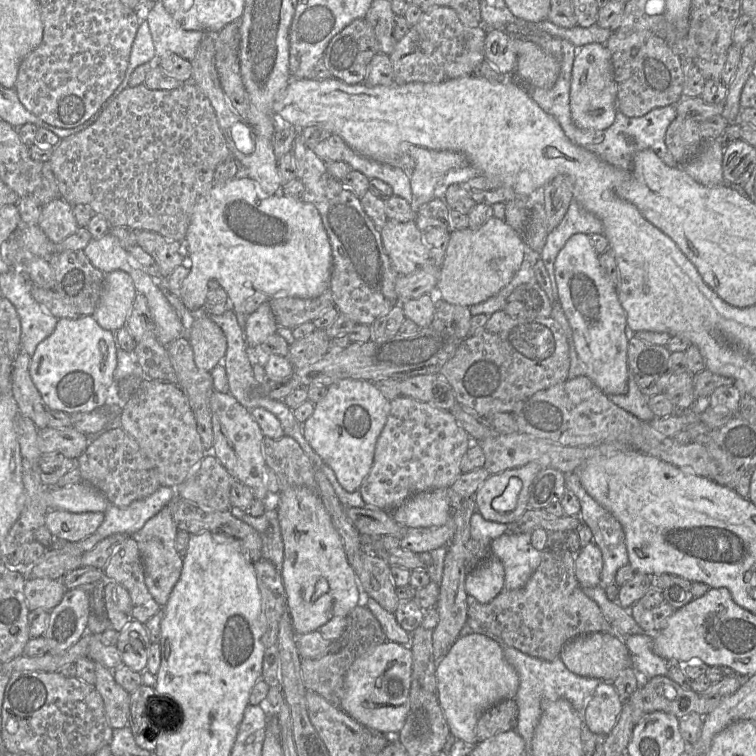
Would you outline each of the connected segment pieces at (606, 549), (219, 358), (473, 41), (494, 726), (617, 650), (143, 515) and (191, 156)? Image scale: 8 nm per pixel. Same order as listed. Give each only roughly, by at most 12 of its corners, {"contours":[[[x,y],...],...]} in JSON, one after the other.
{"contours":[[[577,472],[564,473],[578,498],[580,519],[603,558],[600,586],[615,583],[629,564],[618,520],[584,489]],[[209,316],[186,336],[199,369],[222,363],[226,337]],[[422,12],[389,55],[394,83],[476,75],[488,29]],[[515,699],[486,710],[476,726],[481,743],[514,730],[518,718]],[[606,632],[567,642],[572,673],[613,682],[632,667],[625,643]],[[160,486],[126,507],[109,504],[95,532],[132,537],[175,496]],[[190,80],[127,87],[48,163],[60,199],[183,242],[232,156]]]}

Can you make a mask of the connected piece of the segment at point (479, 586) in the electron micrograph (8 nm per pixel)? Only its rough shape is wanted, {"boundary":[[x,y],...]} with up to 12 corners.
{"boundary":[[490,554],[467,573],[466,592],[487,603],[504,589],[503,564]]}

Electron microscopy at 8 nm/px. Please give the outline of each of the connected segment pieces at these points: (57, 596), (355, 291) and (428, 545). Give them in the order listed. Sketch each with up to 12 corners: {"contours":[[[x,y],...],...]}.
{"contours":[[[27,577],[29,610],[50,612],[67,590],[61,579]],[[299,133],[302,200],[332,252],[335,307],[371,325],[398,304],[398,275],[360,198]],[[452,518],[442,526],[408,528],[400,547],[414,553],[448,546]]]}

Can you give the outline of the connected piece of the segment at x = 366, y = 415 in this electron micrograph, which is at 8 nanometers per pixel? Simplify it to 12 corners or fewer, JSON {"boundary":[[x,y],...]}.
{"boundary":[[366,380],[327,388],[302,433],[350,493],[390,401]]}

